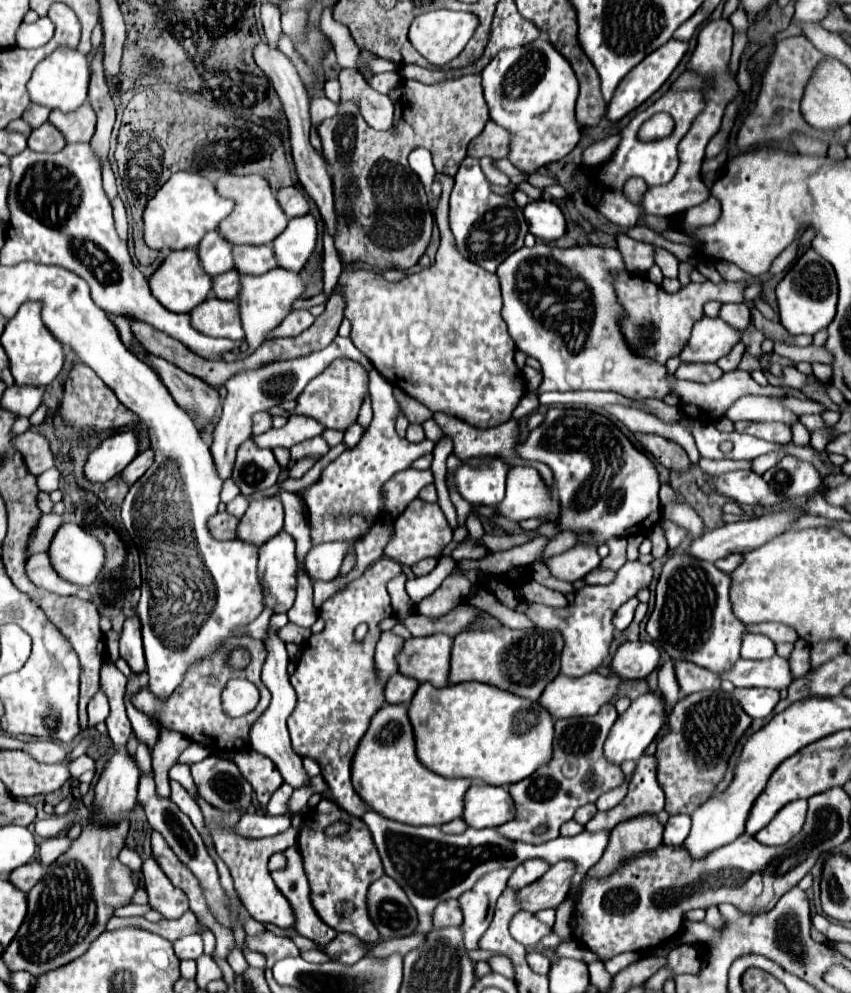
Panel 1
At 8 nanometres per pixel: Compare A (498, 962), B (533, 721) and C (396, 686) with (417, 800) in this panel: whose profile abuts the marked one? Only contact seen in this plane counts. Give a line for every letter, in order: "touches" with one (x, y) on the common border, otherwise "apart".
A: apart
B: touches (422, 762)
C: touches (395, 703)

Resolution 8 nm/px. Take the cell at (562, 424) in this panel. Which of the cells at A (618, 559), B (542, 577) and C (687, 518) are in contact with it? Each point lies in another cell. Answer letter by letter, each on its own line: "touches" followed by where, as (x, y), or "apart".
A: touches (615, 536)
B: touches (555, 576)
C: touches (659, 502)

